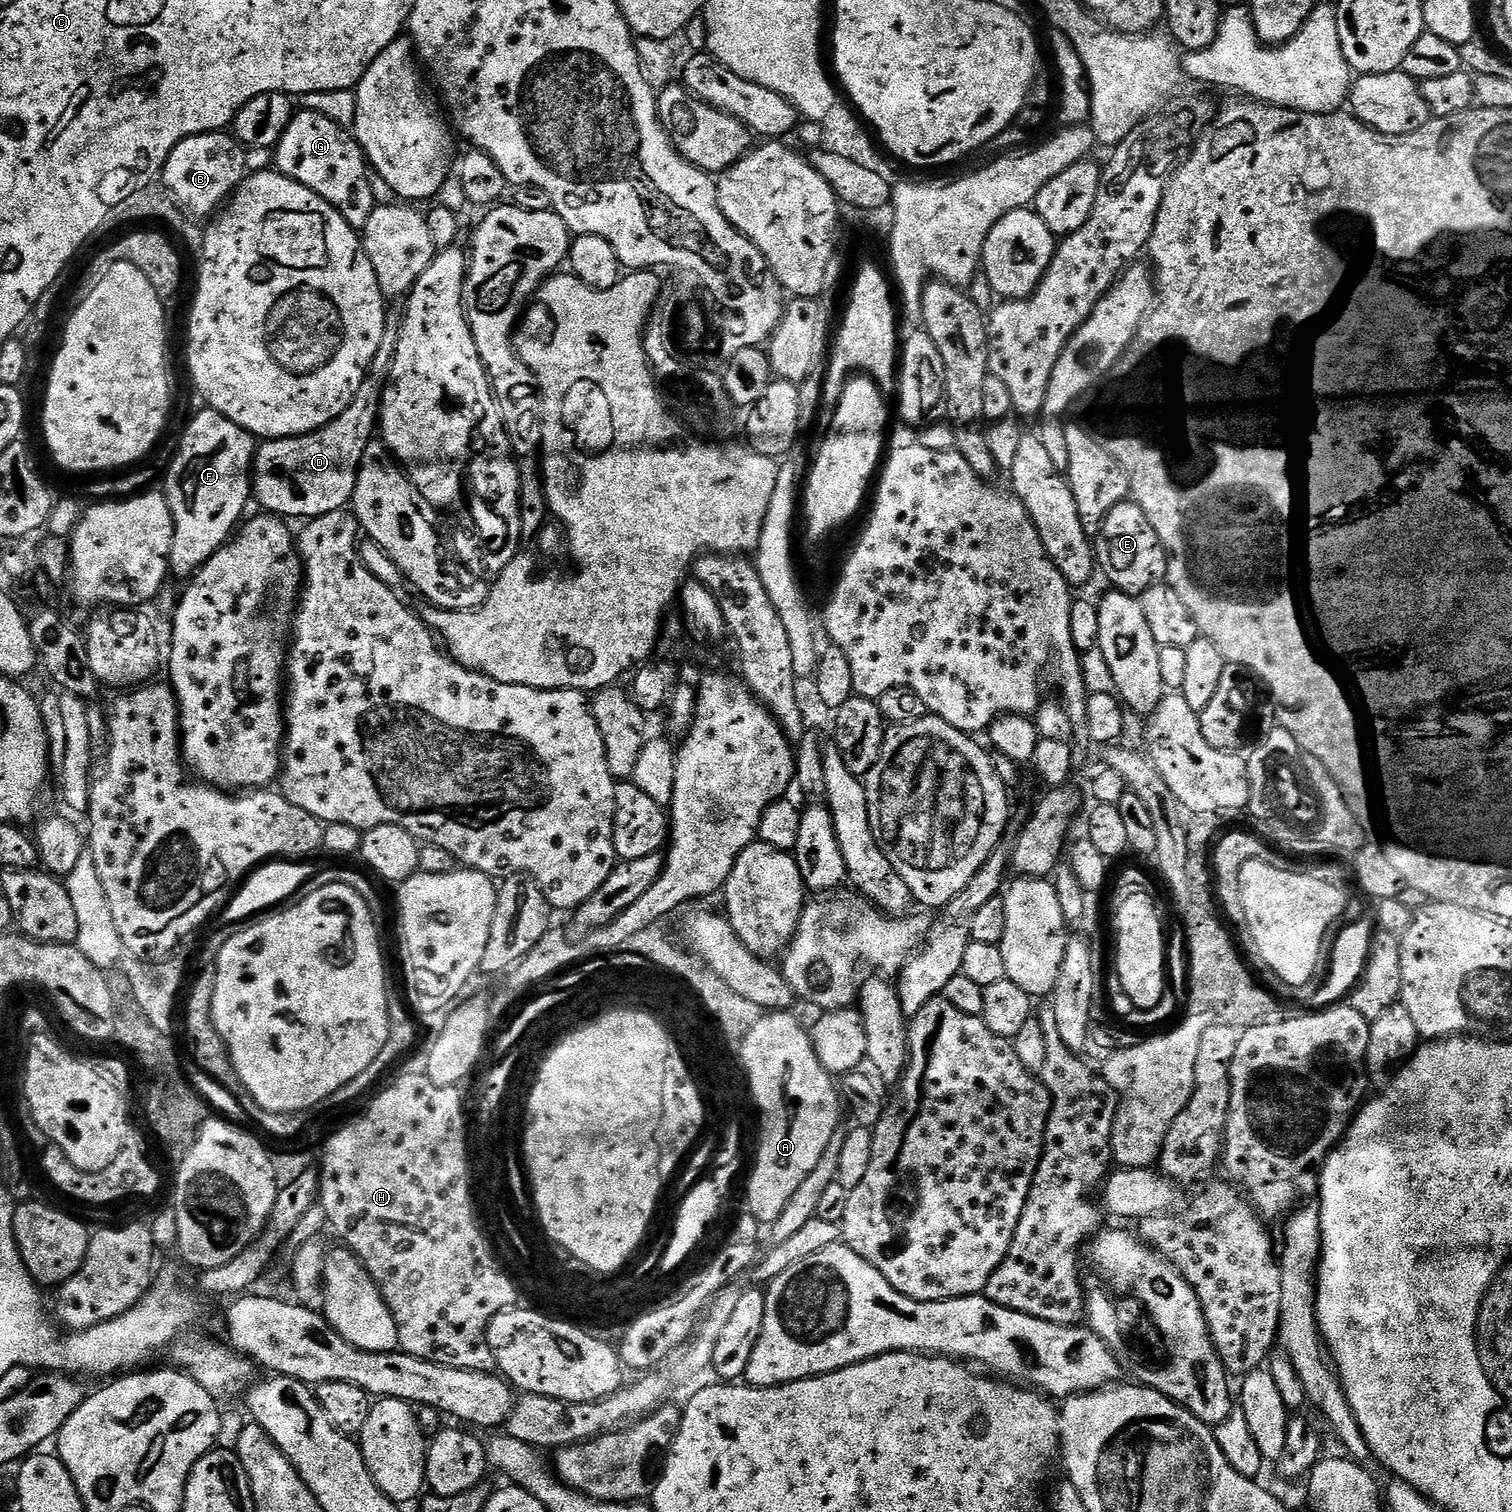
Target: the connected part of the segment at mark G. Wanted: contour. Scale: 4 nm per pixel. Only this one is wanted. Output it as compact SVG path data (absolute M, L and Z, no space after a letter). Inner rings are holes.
M300 110L293 115L290 126L286 128L286 134L276 143L274 149L274 168L286 178L314 190L330 206L334 206L346 218L346 222L354 229L363 230L370 218L372 211L376 209L374 193L370 190L369 179L366 172L370 167L368 157L365 156L355 135L349 129L343 128L338 122L330 122L317 112Z

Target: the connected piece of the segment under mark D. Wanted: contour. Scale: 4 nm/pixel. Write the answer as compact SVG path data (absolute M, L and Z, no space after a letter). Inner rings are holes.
M398 304L391 305L387 309L382 343L378 346L368 375L364 377L351 406L338 418L314 433L263 441L257 447L250 479L253 497L263 511L288 520L309 520L333 513L351 503L362 456L366 446L373 443L378 428L382 391L392 376L397 340L403 324L404 308Z

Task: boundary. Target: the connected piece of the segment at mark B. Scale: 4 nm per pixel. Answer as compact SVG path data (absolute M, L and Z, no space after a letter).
M221 130L203 132L178 142L170 158L166 158L162 181L164 180L163 187L171 192L193 217L211 217L244 183L247 172L247 151L244 145L235 135Z

